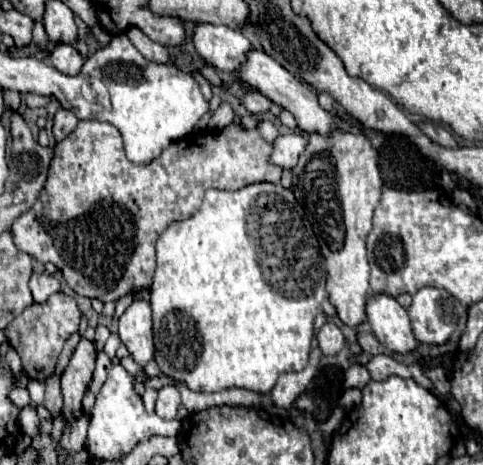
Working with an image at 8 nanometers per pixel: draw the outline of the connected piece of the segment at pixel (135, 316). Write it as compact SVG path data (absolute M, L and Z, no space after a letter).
M134 300L120 318L120 340L140 368L154 358L152 344L152 318L146 300Z

